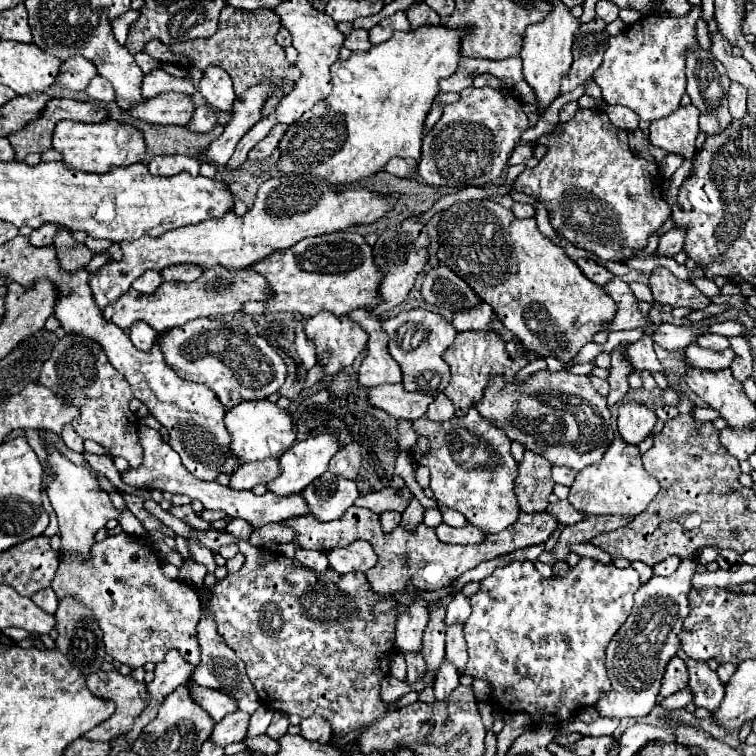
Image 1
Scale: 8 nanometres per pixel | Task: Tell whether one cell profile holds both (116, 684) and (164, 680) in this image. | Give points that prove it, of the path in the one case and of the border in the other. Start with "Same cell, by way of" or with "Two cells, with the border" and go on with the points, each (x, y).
Two cells, with the border (134, 723), (134, 719), (137, 716), (139, 716), (140, 711), (143, 711), (143, 708), (145, 708), (148, 702), (148, 692), (146, 684)

